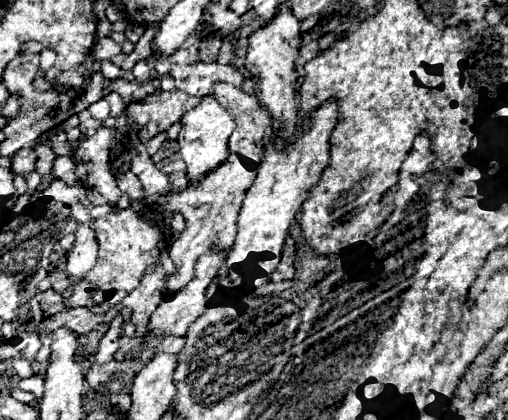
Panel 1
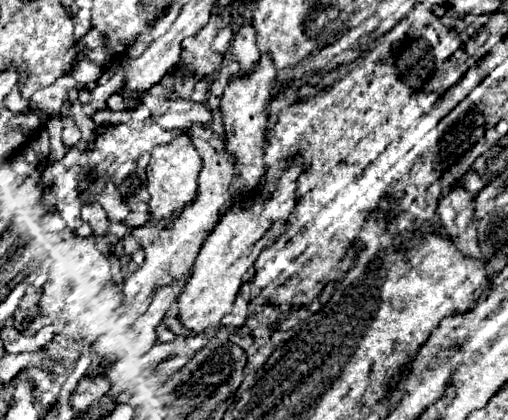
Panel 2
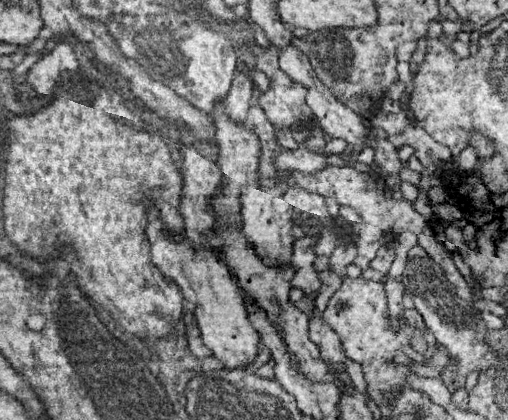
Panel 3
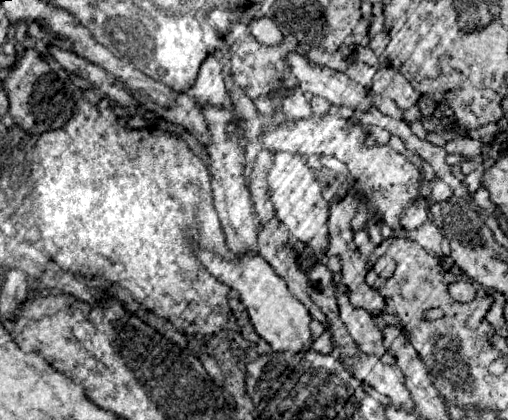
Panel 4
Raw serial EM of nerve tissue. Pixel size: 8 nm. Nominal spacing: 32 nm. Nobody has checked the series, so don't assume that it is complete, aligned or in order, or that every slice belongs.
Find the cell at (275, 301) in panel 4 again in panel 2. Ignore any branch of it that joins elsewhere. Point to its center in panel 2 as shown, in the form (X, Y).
(241, 235)

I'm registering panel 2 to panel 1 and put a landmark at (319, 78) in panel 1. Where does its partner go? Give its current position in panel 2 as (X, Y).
(292, 125)

